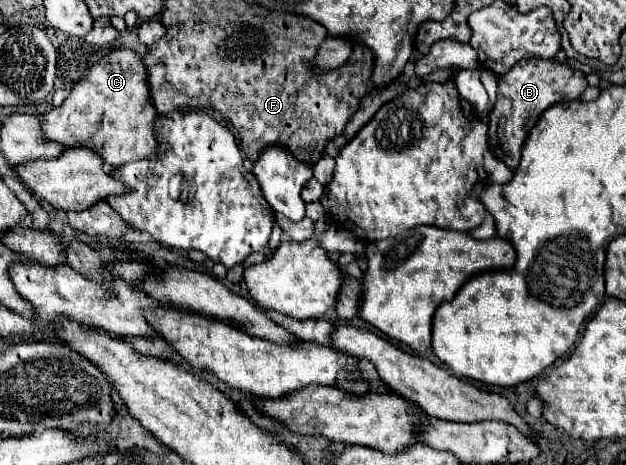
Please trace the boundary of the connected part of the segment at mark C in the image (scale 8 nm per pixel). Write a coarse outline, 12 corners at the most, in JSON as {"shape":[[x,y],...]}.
{"shape":[[98,60],[46,138],[94,148],[112,168],[156,156],[144,60]]}

